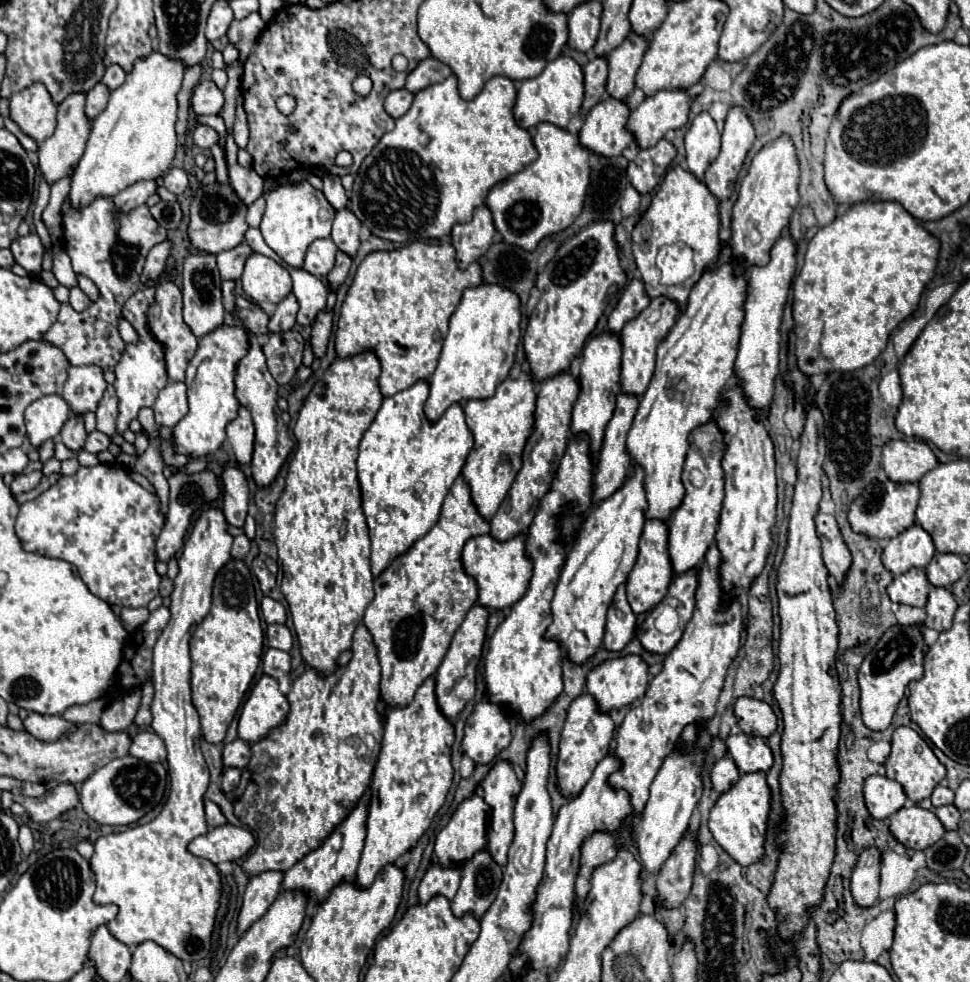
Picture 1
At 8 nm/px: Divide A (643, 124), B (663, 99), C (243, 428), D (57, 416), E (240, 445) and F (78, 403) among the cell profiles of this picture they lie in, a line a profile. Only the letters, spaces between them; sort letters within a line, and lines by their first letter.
A B
C E
D
F

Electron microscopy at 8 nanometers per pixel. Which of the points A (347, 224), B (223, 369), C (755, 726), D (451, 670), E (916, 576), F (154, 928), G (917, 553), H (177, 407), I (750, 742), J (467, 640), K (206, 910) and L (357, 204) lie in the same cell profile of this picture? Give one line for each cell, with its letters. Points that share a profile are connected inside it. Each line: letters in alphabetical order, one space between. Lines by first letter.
A
B
C
D J
E
F K
G
H
I
L

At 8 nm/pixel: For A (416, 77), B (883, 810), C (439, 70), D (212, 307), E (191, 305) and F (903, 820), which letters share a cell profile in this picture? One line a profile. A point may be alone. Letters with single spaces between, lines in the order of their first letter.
A C
B
D E
F

